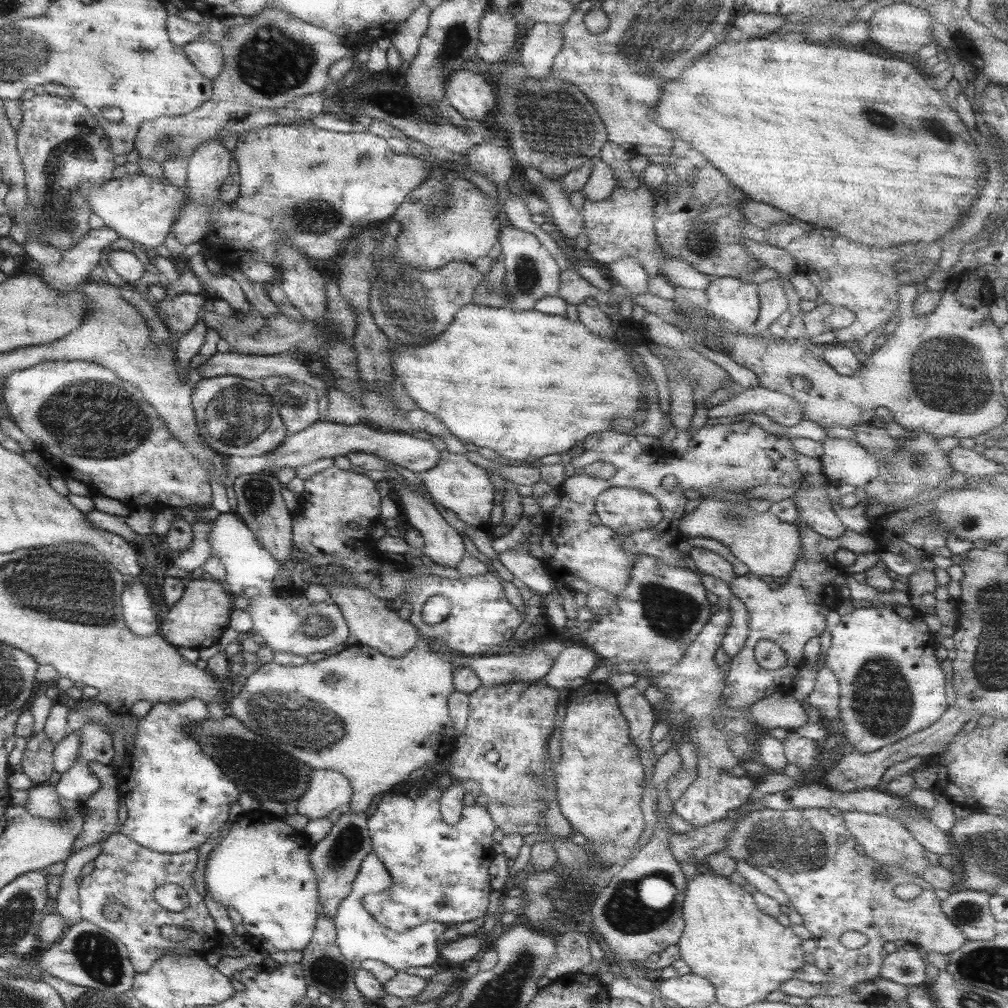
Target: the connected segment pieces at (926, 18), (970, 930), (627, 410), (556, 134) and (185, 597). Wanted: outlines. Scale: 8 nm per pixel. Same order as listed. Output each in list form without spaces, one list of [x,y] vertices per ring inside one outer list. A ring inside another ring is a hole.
[[[897,1],[872,15],[870,38],[892,52],[918,53],[933,41],[933,21],[926,9]]]
[[[953,890],[949,897],[941,900],[941,909],[968,940],[990,940],[1001,929],[989,909],[990,897],[987,892]]]
[[[470,303],[461,306],[450,326],[437,336],[438,338],[433,339],[434,342],[401,346],[401,348],[392,347],[393,376],[398,376],[402,380],[404,390],[417,404],[418,409],[425,410],[428,414],[436,416],[441,423],[444,422],[448,426],[448,430],[459,440],[472,442],[480,448],[490,448],[496,454],[500,454],[502,458],[524,461],[524,464],[529,465],[547,454],[568,452],[572,446],[588,440],[590,434],[615,430],[614,418],[628,418],[635,423],[636,416],[641,410],[641,404],[646,402],[645,396],[642,395],[643,380],[640,378],[640,374],[636,378],[634,362],[630,360],[628,355],[631,346],[627,344],[626,347],[622,347],[615,337],[615,332],[612,335],[599,335],[588,331],[588,328],[582,326],[580,322],[572,322],[566,317],[552,316],[534,309],[518,312],[518,310],[510,310],[508,307],[494,308]]]
[[[520,50],[512,51],[508,63],[476,64],[476,66],[480,72],[488,72],[491,75],[491,83],[496,92],[495,97],[500,98],[492,117],[498,127],[509,132],[509,148],[519,169],[531,166],[542,172],[548,180],[558,180],[563,179],[566,174],[578,169],[585,162],[599,157],[599,152],[607,141],[607,130],[594,107],[574,85],[566,84],[556,75],[552,75],[552,72],[548,77],[542,79],[528,77],[522,59],[520,59]]]
[[[205,576],[200,580],[188,579],[180,601],[160,618],[159,635],[171,645],[188,649],[210,648],[220,644],[222,633],[229,628],[230,614],[234,610],[234,597],[221,583]]]

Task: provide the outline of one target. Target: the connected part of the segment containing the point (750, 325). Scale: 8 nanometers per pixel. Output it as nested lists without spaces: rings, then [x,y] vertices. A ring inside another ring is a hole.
[[[714,278],[708,285],[704,307],[714,321],[724,322],[738,333],[754,330],[759,315],[757,284],[732,278]]]

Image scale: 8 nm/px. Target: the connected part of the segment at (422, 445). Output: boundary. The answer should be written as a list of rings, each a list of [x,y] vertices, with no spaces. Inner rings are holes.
[[[317,421],[312,426],[291,434],[281,442],[281,445],[273,450],[271,454],[271,467],[267,472],[276,474],[280,468],[298,468],[304,464],[312,464],[320,458],[335,458],[345,456],[348,452],[367,452],[379,456],[387,462],[393,462],[420,474],[430,470],[440,460],[439,451],[432,441],[416,438],[410,434],[400,432],[383,433],[374,430],[369,424],[366,425],[346,425],[336,424],[328,421]]]

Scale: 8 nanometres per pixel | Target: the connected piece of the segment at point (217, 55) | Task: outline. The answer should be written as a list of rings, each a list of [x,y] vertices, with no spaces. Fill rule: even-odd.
[[[199,38],[182,47],[186,58],[198,70],[204,78],[214,80],[222,66],[224,66],[224,55],[219,44],[212,43],[211,40]]]

